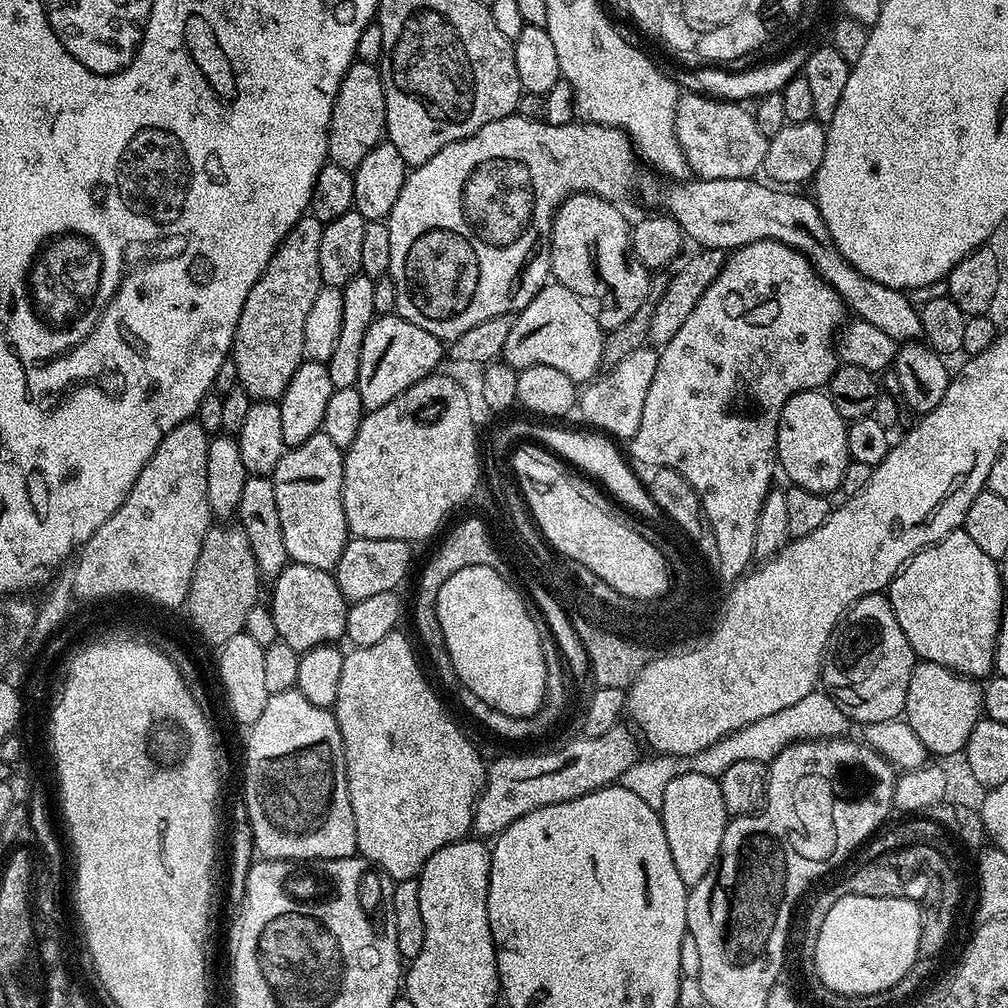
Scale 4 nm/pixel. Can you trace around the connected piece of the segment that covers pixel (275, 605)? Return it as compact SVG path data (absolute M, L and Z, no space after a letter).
M289 562L271 584L270 607L274 626L278 626L279 643L303 654L319 644L332 644L344 636L350 604L344 599L335 575L329 569Z

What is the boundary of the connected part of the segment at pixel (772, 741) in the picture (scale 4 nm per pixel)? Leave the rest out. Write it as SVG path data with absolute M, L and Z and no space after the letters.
M814 690L806 694L806 698L801 698L799 702L794 702L794 706L786 706L786 710L778 710L778 714L770 714L766 718L758 718L758 722L750 722L738 730L734 730L728 736L722 737L718 742L706 746L706 750L696 752L690 757L691 771L707 776L720 777L723 772L730 770L734 762L750 762L751 760L762 760L770 762L782 751L785 746L797 740L823 740L825 738L844 738L849 735L848 727L850 721L848 716L838 705L835 700L823 690Z

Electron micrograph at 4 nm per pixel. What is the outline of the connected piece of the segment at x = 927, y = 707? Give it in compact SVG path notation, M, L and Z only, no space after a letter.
M920 660L912 671L910 690L906 690L903 715L921 739L925 750L933 757L941 758L964 751L968 745L970 730L974 730L974 726L982 718L983 693L983 687L973 677L960 676L946 666Z

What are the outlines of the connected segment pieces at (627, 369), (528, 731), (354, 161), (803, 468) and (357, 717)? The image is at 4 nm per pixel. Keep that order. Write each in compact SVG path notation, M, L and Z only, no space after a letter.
M645 346L634 350L634 354L626 354L622 362L607 369L608 373L605 371L583 385L578 396L578 413L580 412L581 418L588 423L585 425L617 441L631 441L638 430L638 422L642 422L642 405L646 402L646 390L650 390L650 382L654 380L657 353L651 350L653 351L651 347Z
M534 604L529 605L528 613L530 618L535 622L535 629L538 630L539 645L542 646L543 661L546 662L546 694L544 695L544 704L536 715L531 717L514 716L502 714L501 711L494 710L488 702L484 702L482 698L474 691L462 692L458 700L461 706L469 712L469 714L482 722L488 729L492 730L496 735L506 740L524 740L526 738L534 738L544 735L564 714L566 704L568 702L568 692L566 690L566 680L564 678L564 670L562 668L562 655L559 643L553 635L546 619L541 617L540 609Z
M353 62L342 78L342 86L334 102L328 127L328 160L349 170L356 169L362 158L382 143L387 130L383 75L377 65Z
M813 390L794 394L786 406L782 406L778 422L776 459L779 467L797 488L821 494L835 493L850 463L846 446L847 433L848 424L842 414L834 410L834 402L830 402L827 391Z
M402 632L386 634L386 638L374 642L374 646L353 647L352 653L345 655L334 709L342 730L357 853L393 881L419 877L430 854L465 839L473 831L472 816L476 813L476 799L484 789L486 775L486 760L476 753L463 730L444 713L416 661L411 642Z

